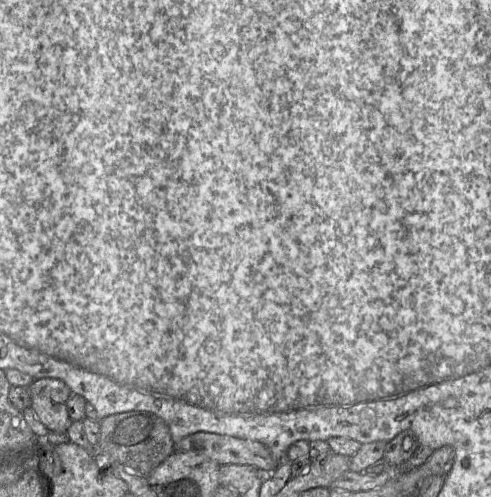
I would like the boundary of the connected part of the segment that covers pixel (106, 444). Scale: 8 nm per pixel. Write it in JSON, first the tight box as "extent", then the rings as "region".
{"extent":[93,411,175,477],"region":[[[130,411],[113,414],[100,421],[100,439],[93,453],[104,453],[122,464],[130,472],[147,477],[175,450],[166,422],[148,411]]]}

